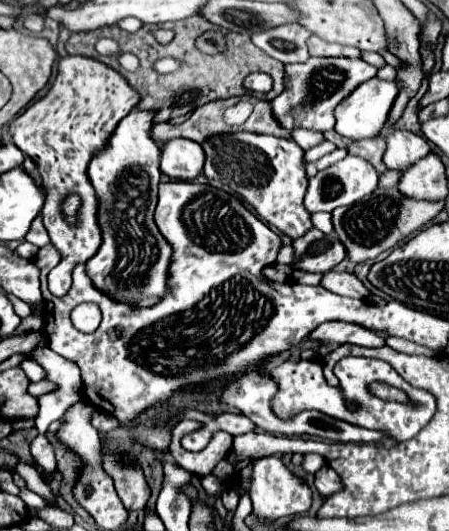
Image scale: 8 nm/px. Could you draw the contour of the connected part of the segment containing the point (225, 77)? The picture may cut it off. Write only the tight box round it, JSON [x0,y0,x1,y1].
[66,17,284,121]

